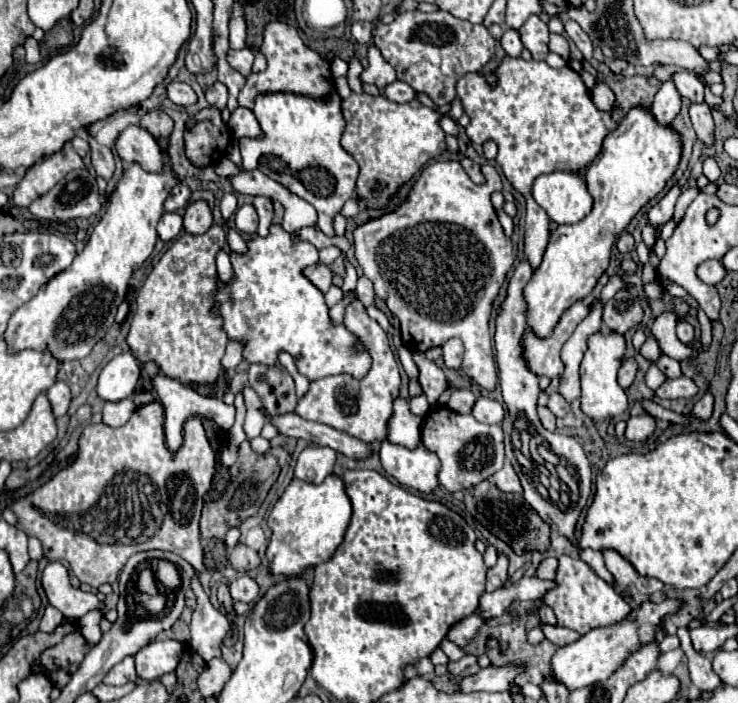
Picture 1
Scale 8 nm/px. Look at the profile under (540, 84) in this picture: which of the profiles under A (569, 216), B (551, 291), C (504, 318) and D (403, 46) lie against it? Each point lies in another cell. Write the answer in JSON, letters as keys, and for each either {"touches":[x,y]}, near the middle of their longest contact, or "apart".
{"A":{"touches":[533,183]},"B":{"touches":[602,144]},"C":{"touches":[529,264]},"D":{"touches":[463,76]}}

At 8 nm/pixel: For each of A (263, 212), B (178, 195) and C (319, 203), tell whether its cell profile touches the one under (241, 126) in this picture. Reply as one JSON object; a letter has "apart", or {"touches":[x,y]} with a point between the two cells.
{"A":"apart","B":"apart","C":{"touches":[259,126]}}

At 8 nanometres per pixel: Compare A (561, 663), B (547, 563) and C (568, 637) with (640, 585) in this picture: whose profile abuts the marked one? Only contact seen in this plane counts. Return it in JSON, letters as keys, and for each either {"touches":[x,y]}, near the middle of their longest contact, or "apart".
{"A":{"touches":[644,598]},"B":"apart","C":"apart"}

